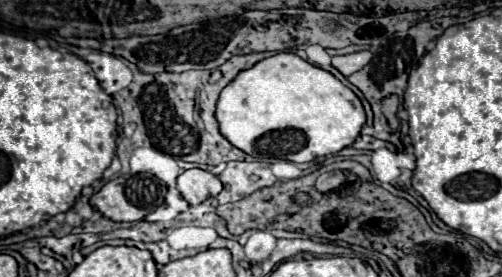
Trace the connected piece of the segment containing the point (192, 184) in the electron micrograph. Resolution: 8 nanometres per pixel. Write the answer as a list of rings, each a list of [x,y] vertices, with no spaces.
[[[190,168],[178,176],[178,190],[188,204],[200,204],[210,196],[218,196],[222,182],[206,170]]]

